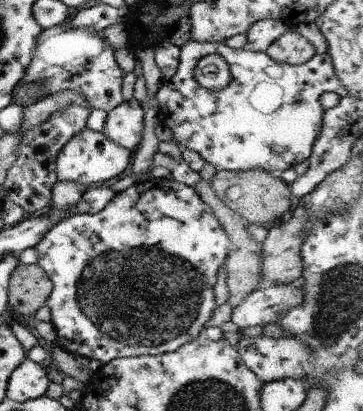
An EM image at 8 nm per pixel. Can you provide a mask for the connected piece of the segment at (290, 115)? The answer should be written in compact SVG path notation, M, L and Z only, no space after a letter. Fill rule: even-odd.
M189 40L181 46L177 71L167 84L160 86L155 98L159 104L160 122L172 130L176 143L200 154L205 162L214 164L218 171L240 172L254 169L280 175L295 164L308 160L312 154L312 146L323 128L325 110L320 103L320 96L324 92L336 92L340 98L347 95L347 90L335 73L329 53L315 53L308 62L291 65L276 62L260 51L231 49L223 41L201 43ZM211 54L222 55L228 63L232 84L230 88L217 91L204 89L194 78L198 61Z

